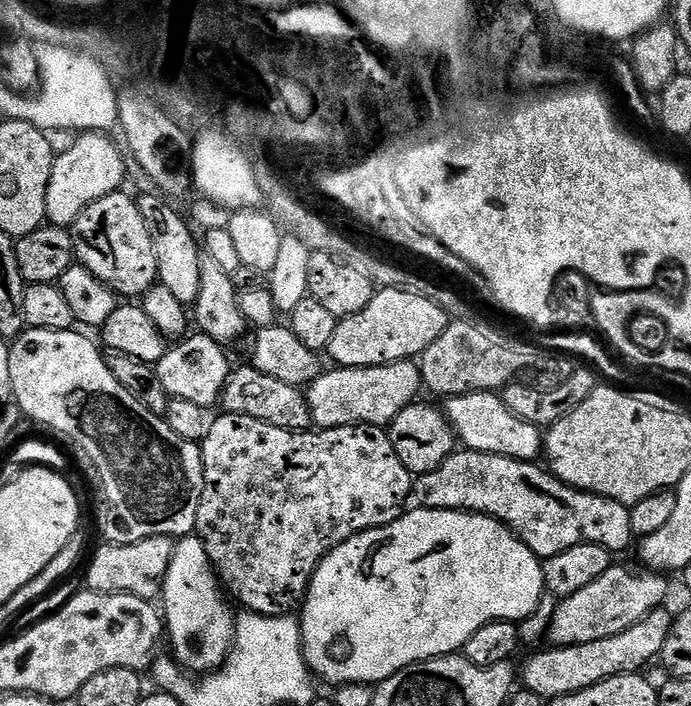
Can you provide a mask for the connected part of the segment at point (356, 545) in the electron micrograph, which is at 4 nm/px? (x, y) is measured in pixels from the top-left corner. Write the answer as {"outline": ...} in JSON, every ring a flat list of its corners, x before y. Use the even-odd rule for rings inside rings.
{"outline":[[413,507,405,511,397,520,381,528,371,528,351,536,342,542,333,552,329,552,312,576,308,591,302,601,299,613,300,640,304,643,304,660,307,662,313,677,325,680,331,686,342,684,366,684,378,686,389,680,404,668,412,664,421,664,423,660,433,660,439,656,450,656,459,653,464,643,482,626,495,620,519,622,525,620,536,609,540,601,545,599,544,565,541,557,535,556,527,546,517,538,500,520,492,516,479,516,477,512,455,512,454,510,430,510]]}

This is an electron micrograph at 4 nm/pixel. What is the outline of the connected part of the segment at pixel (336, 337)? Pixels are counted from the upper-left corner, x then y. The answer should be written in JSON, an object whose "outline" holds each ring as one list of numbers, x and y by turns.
{"outline":[[379,289,373,295,370,306,353,316,339,321,330,337,326,356,333,365,341,368,373,368,393,364,399,360,418,358,446,330,450,317,434,302,418,298,418,294,405,294,402,290]]}

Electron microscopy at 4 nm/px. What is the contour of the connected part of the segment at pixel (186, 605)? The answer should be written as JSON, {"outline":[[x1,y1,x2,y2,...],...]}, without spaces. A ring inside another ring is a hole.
{"outline":[[193,534,175,541,172,561,164,575,162,600,163,596,162,620,176,663,189,674,215,672,232,648,236,621,234,612,228,609,229,601,222,591,218,573,199,536]]}

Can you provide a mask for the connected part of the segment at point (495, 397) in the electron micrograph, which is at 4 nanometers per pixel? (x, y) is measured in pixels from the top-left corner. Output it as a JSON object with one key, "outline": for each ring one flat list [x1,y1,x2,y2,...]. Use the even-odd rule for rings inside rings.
{"outline":[[467,392,461,396,449,396,443,401,442,412,457,441,467,451,489,452,529,462,541,459,544,447,541,429,518,418,518,414,510,414,504,404,503,395,494,392]]}

